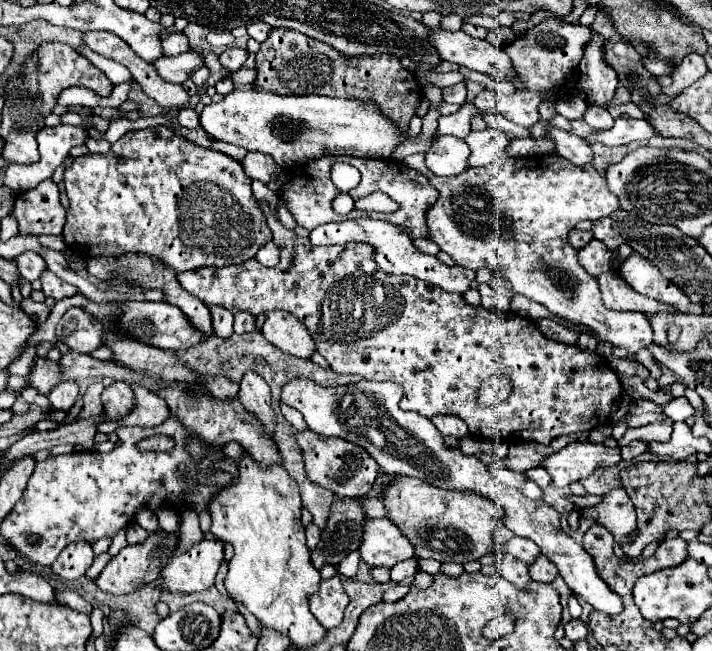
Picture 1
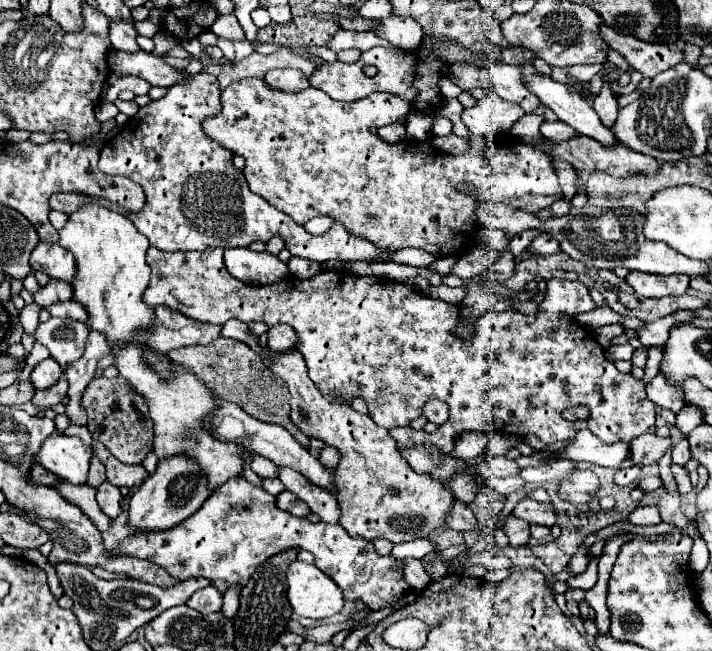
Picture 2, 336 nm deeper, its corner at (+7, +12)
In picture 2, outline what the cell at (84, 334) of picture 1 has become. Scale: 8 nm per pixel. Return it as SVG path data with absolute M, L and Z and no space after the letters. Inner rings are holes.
M49 318L47 322L41 322L35 332L35 340L41 342L61 366L83 356L87 336L89 328L85 322L63 318Z

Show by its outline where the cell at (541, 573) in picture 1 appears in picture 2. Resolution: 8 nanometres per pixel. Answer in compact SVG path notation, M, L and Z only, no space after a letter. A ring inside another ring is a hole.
M507 516L503 520L503 530L509 538L509 546L511 548L523 548L529 544L531 534L529 534L529 524L523 520L515 520L513 516Z

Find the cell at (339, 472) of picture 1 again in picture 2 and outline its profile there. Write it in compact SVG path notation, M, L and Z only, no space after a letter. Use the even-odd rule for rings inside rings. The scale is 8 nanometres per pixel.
M323 446L319 460L323 462L323 466L335 468L335 464L339 464L339 452L335 452L335 448L331 448L331 446Z

